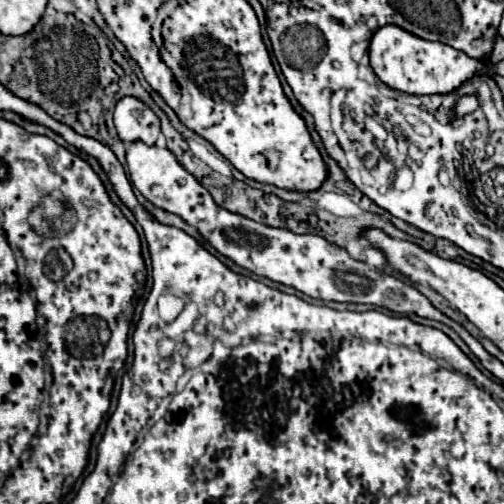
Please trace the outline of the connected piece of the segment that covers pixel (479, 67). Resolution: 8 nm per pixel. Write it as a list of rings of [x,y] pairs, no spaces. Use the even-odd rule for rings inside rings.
[[[383,26],[373,34],[371,52],[369,52],[371,68],[375,74],[391,88],[407,92],[407,94],[449,94],[459,88],[465,80],[475,74],[499,74],[499,64],[489,66],[481,62],[467,62],[467,56],[447,44],[423,40],[399,26]]]

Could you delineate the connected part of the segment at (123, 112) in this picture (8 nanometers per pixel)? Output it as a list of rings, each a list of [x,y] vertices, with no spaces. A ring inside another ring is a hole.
[[[125,96],[115,106],[115,126],[123,142],[143,140],[145,144],[155,144],[161,126],[155,112],[135,96]]]

